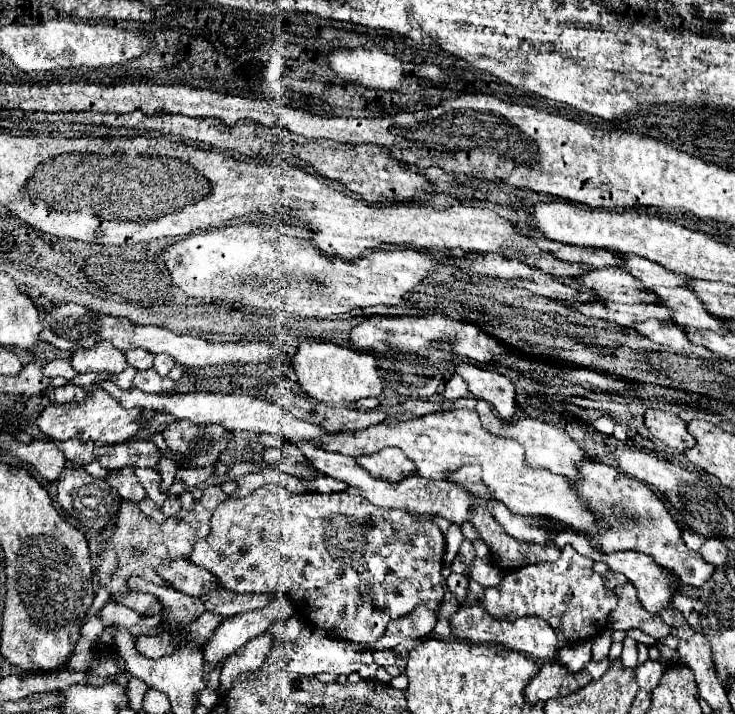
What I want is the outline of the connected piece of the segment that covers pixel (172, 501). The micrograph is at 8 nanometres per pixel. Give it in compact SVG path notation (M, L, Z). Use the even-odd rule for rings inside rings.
M170 495L165 500L161 511L166 517L170 517L171 515L177 514L181 509L181 502L179 501L178 496Z

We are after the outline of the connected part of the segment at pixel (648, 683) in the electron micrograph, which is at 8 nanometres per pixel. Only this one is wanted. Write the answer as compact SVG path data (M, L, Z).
M645 661L643 665L637 665L635 667L635 677L637 677L637 683L643 691L653 691L655 685L659 685L659 677L663 675L663 663L661 661Z

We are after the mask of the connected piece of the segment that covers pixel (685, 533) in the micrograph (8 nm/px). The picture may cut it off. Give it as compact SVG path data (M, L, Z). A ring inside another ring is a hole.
M681 527L681 537L683 537L683 541L685 541L685 545L687 545L689 549L698 551L699 547L701 547L701 543L703 543L703 539L701 539L699 535L691 533L691 531L685 529L685 527Z

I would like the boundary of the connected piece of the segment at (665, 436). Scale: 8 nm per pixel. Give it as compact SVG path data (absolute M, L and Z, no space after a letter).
M647 409L645 411L645 427L657 439L661 439L667 447L677 449L679 453L683 453L685 449L693 447L696 443L696 440L687 433L685 421L679 419L675 413Z

